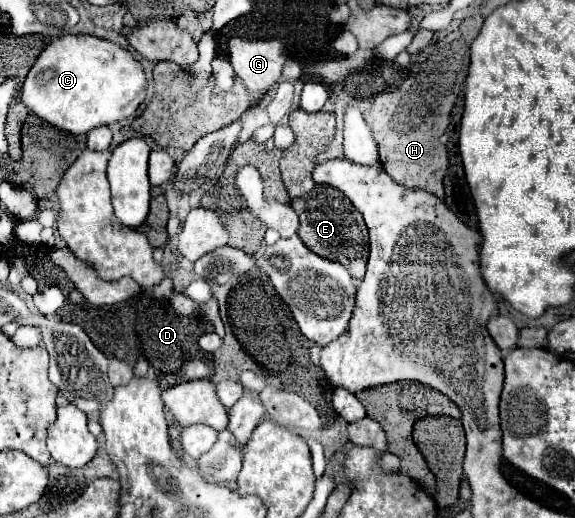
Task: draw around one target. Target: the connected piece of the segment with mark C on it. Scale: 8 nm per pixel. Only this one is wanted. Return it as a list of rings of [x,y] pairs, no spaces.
[[[64,35],[52,41],[38,55],[36,63],[24,79],[20,99],[28,107],[28,111],[36,113],[50,125],[74,135],[82,135],[90,133],[94,127],[110,125],[134,115],[140,103],[146,99],[146,75],[134,55],[118,43],[94,35]]]

